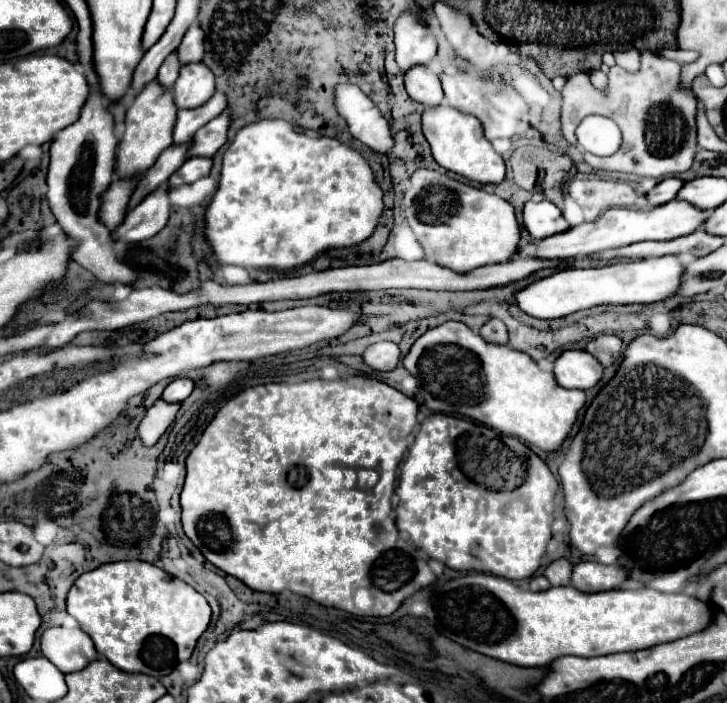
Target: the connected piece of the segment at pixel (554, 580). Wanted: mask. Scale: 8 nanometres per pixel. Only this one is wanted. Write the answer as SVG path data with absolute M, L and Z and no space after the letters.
M560 558L560 560L552 562L546 568L544 576L550 580L552 586L568 586L570 584L570 576L572 576L572 568L574 566L566 558Z

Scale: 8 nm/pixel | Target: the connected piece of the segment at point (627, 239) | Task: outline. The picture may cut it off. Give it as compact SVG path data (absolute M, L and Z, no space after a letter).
M670 200L662 206L656 206L652 210L628 210L628 208L612 208L606 214L602 214L596 222L580 224L570 228L568 232L560 232L556 236L548 236L540 240L538 244L530 242L526 246L518 246L516 256L524 258L538 258L538 260L568 260L568 258L580 258L588 254L596 254L608 248L622 248L634 242L644 240L674 240L686 234L692 234L704 226L706 212L688 204L686 200Z

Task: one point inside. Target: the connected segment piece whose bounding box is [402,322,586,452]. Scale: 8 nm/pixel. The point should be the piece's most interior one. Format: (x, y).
(460, 374)

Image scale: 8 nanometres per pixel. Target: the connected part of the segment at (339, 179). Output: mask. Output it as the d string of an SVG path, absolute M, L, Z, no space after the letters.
M262 120L242 128L228 146L220 186L206 210L204 232L220 264L236 264L246 270L290 270L308 264L318 252L354 246L372 236L382 208L382 190L360 152L334 138L320 134L310 136L306 130L300 132L286 120Z

